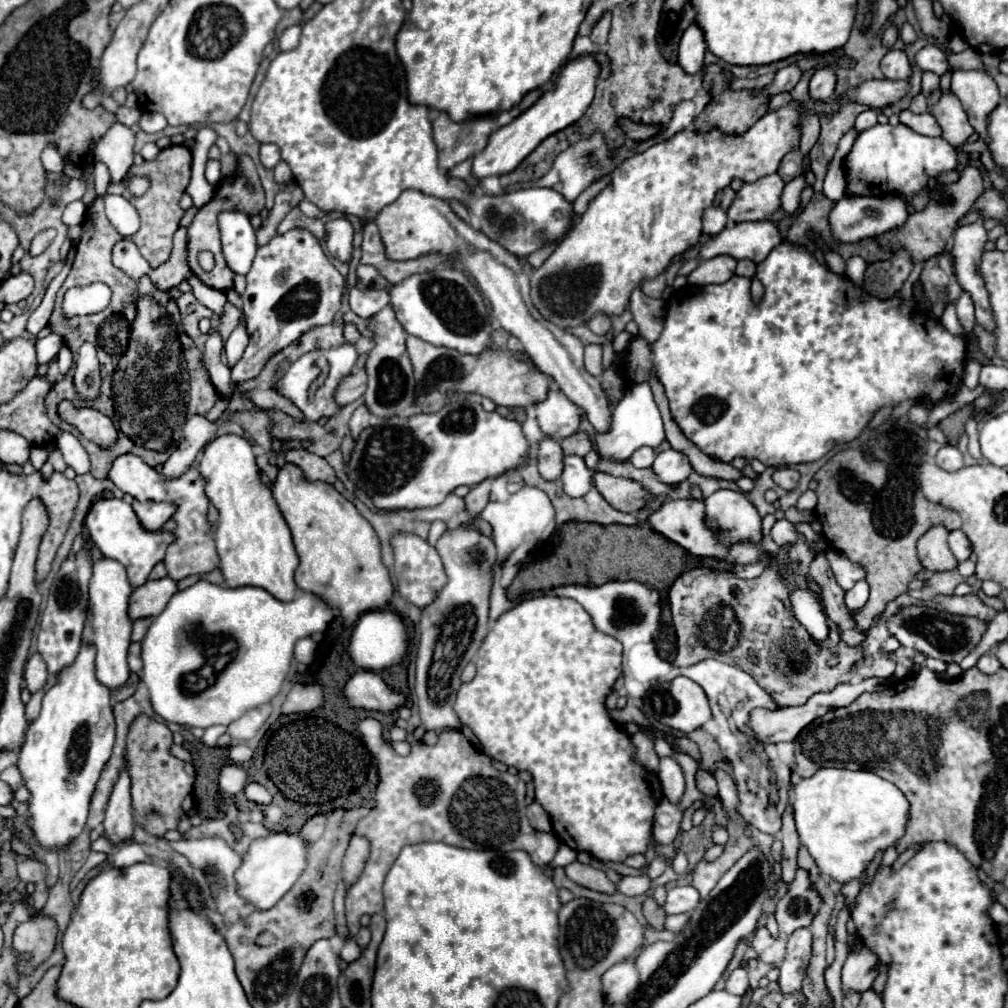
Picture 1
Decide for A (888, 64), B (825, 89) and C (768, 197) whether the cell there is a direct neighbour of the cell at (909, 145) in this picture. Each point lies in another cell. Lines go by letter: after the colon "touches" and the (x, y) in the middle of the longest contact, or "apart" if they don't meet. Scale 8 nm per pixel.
A: apart
B: apart
C: apart

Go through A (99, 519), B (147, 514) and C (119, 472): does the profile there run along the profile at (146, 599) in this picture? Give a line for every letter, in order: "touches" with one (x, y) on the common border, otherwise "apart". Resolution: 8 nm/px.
A: touches (141, 584)
B: apart
C: touches (172, 579)

